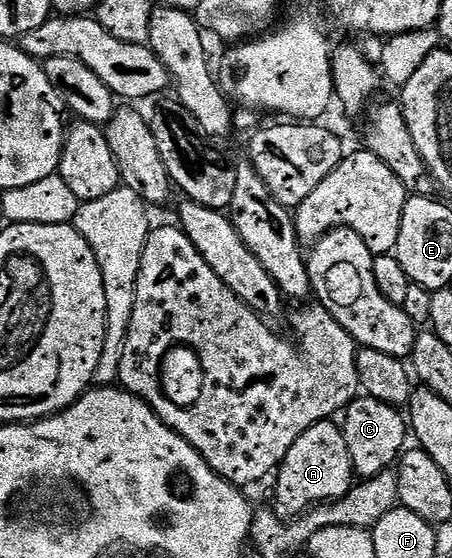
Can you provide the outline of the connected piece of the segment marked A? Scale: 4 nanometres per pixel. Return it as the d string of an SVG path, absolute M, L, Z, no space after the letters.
M333 419L316 421L311 428L303 431L276 470L277 501L286 514L300 515L318 501L334 501L349 492L354 484L353 460L347 451L345 431L335 422Z

